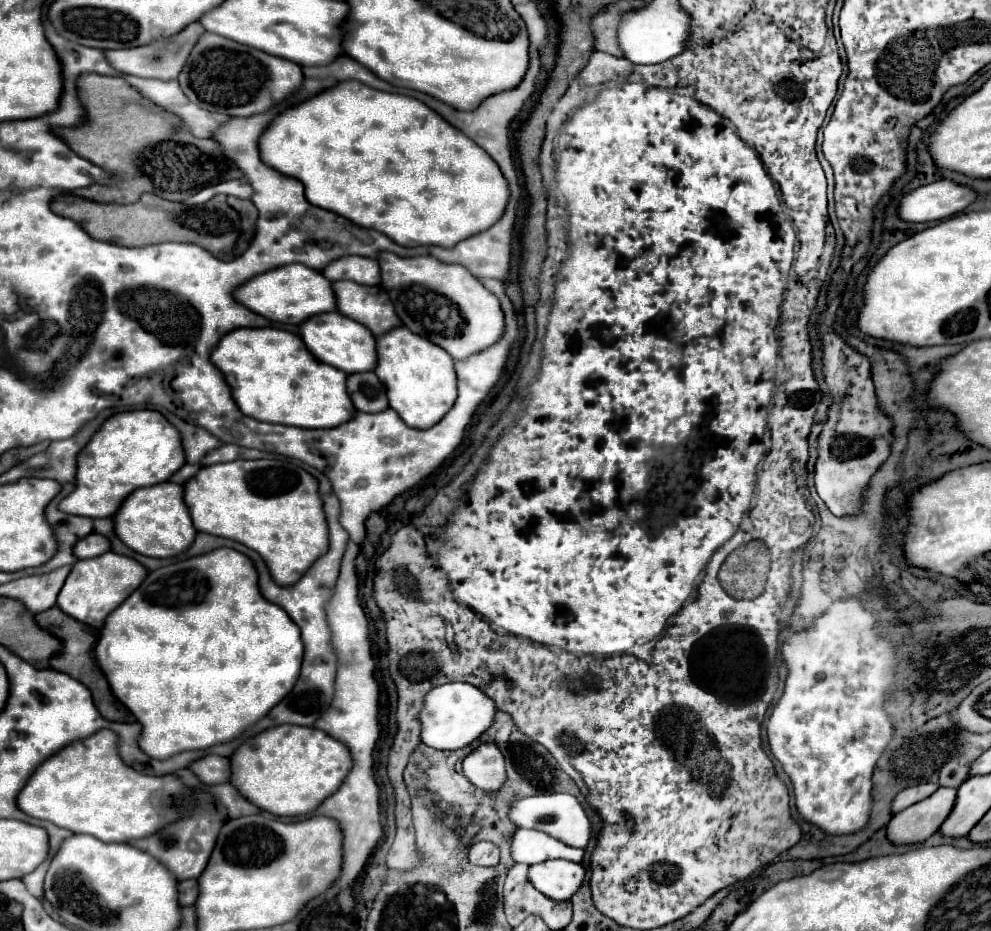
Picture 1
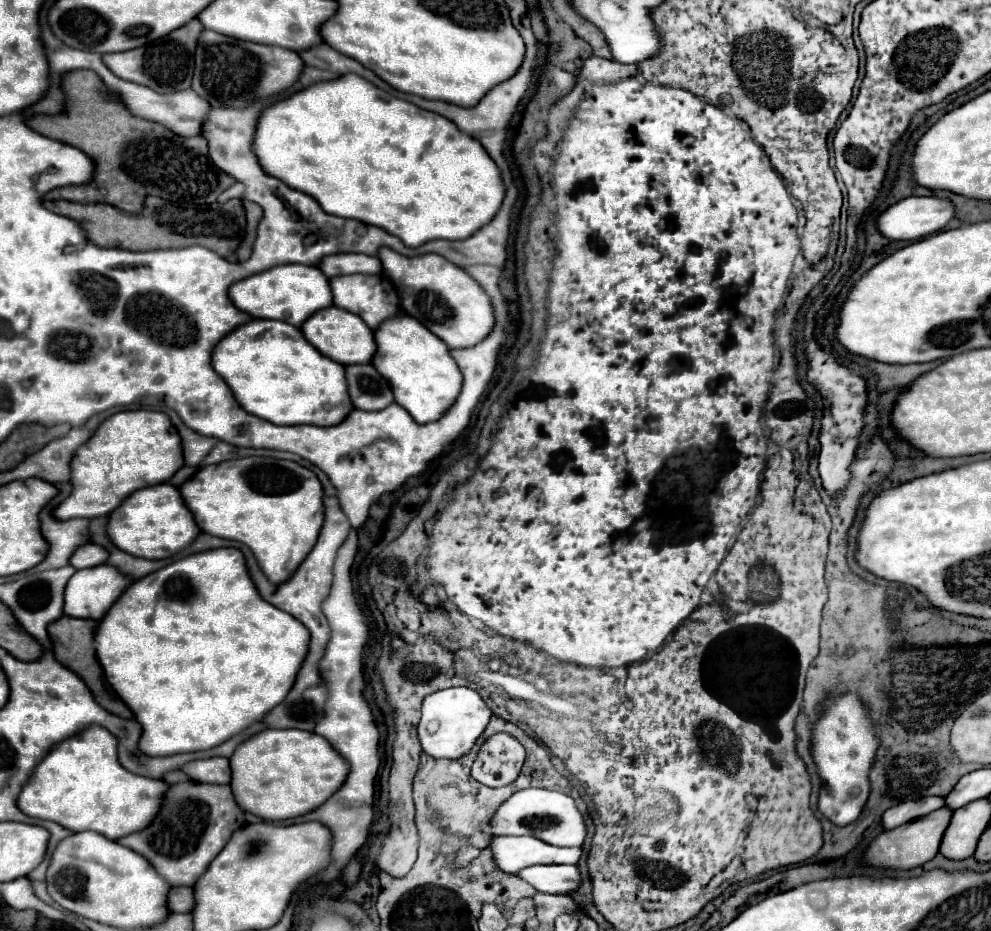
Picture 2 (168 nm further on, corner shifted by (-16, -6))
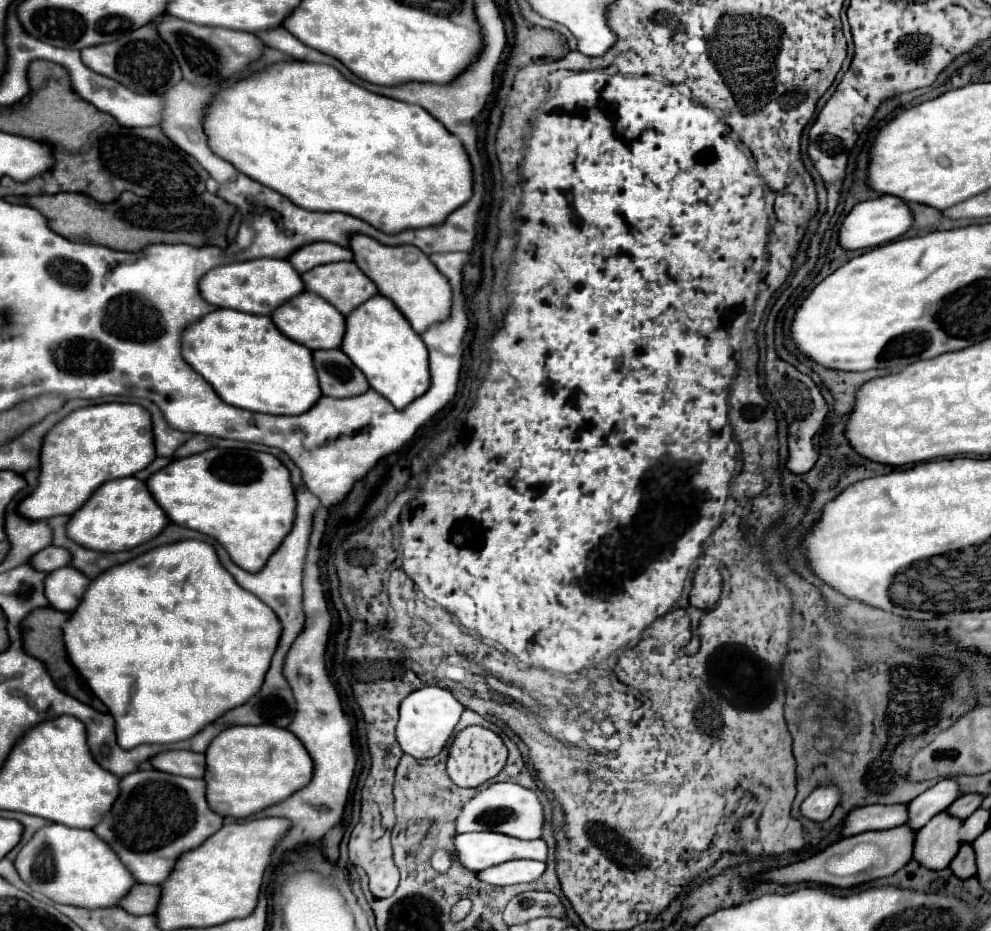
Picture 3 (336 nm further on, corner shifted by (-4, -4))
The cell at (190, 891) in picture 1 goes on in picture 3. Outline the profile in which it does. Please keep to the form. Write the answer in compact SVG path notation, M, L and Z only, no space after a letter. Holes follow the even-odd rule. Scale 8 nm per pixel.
M136 884L124 896L124 902L120 906L130 914L154 914L156 906L158 906L158 898L160 898L160 888L158 886Z

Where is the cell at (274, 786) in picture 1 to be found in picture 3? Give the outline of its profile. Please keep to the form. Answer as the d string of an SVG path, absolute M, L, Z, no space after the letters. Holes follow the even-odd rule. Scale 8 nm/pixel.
M230 726L208 744L204 756L208 766L208 774L204 774L208 806L220 816L248 818L288 798L312 778L312 758L300 740L286 728Z

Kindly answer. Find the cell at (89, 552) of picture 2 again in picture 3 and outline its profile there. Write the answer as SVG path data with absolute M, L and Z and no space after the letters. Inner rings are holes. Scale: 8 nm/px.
M48 546L44 550L40 550L40 554L34 554L32 556L32 568L34 570L40 570L40 572L52 572L56 568L62 568L62 566L68 566L70 562L70 554L68 550L64 548L56 548L56 546Z

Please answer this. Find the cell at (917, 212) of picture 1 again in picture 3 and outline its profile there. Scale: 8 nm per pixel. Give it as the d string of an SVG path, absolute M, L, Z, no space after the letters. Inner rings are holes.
M880 196L880 198L874 198L874 200L860 202L848 212L848 216L844 218L844 222L840 226L838 242L844 250L876 248L880 244L896 240L910 226L912 226L912 214L910 214L906 202L902 202L900 198L894 198L894 196Z

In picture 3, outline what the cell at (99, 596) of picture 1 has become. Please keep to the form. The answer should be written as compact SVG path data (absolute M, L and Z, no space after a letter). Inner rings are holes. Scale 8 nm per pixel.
M72 566L54 570L44 578L44 590L50 606L62 612L72 612L80 604L88 584L90 580Z

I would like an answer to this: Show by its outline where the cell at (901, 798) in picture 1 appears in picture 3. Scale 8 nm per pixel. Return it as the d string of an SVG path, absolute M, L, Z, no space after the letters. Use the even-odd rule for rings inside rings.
M904 804L864 806L864 808L852 810L852 814L844 818L840 834L846 838L868 830L890 830L904 824L906 820L908 820L908 810Z

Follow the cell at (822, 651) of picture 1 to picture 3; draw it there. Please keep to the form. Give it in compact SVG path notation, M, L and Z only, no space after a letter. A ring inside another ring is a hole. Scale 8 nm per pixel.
M820 786L802 802L800 812L812 822L824 822L832 816L834 808L838 806L838 800L840 790L836 786Z

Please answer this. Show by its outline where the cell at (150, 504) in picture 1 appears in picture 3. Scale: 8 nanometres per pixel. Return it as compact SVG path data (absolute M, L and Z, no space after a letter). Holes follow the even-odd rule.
M128 476L104 482L104 486L100 486L100 490L96 490L96 494L92 494L92 498L88 498L88 502L70 516L66 524L66 536L90 550L120 552L152 540L164 530L166 524L168 518L150 496L146 484L134 476Z

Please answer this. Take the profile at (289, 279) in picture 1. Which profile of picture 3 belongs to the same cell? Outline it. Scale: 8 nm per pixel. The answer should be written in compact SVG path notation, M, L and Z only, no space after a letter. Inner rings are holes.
M254 258L254 260L232 262L232 264L212 268L206 276L200 278L198 290L200 290L200 296L212 306L270 316L280 304L304 292L304 284L300 274L288 264L288 260L276 260L276 258L256 260Z

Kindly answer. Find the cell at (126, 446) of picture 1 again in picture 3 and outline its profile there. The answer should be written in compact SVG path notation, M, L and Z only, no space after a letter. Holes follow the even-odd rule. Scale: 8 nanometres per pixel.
M120 402L78 408L68 416L64 416L60 422L56 422L56 426L52 426L52 430L48 430L48 434L44 436L44 446L40 448L38 486L34 488L32 494L28 494L18 504L18 510L20 514L24 514L24 518L30 520L46 520L60 514L72 514L90 498L90 494L100 484L108 480L132 476L134 472L146 468L154 458L156 452L154 452L152 420L146 408L138 404L120 404Z

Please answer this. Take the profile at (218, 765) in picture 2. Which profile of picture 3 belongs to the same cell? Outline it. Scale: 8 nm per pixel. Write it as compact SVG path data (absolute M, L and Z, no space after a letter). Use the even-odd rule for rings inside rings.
M168 750L160 752L150 758L152 766L156 770L164 770L168 774L180 774L188 778L202 778L206 764L204 754L190 752L190 750Z

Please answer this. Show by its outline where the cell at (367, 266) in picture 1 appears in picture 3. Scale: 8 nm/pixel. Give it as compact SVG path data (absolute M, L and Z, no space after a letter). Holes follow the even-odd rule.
M312 242L308 246L302 246L296 250L296 254L288 256L288 262L298 274L304 274L304 270L310 270L320 264L330 264L330 262L342 262L342 260L352 260L352 252L348 248L342 248L338 244L330 242Z

